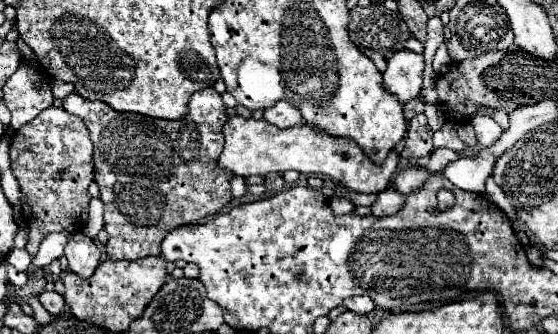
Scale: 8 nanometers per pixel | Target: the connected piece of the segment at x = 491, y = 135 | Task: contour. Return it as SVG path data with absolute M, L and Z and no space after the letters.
M477 116L473 118L473 128L475 128L475 134L477 134L477 140L481 146L489 146L497 140L497 136L501 136L503 128L491 120L491 118L485 118L485 116Z

